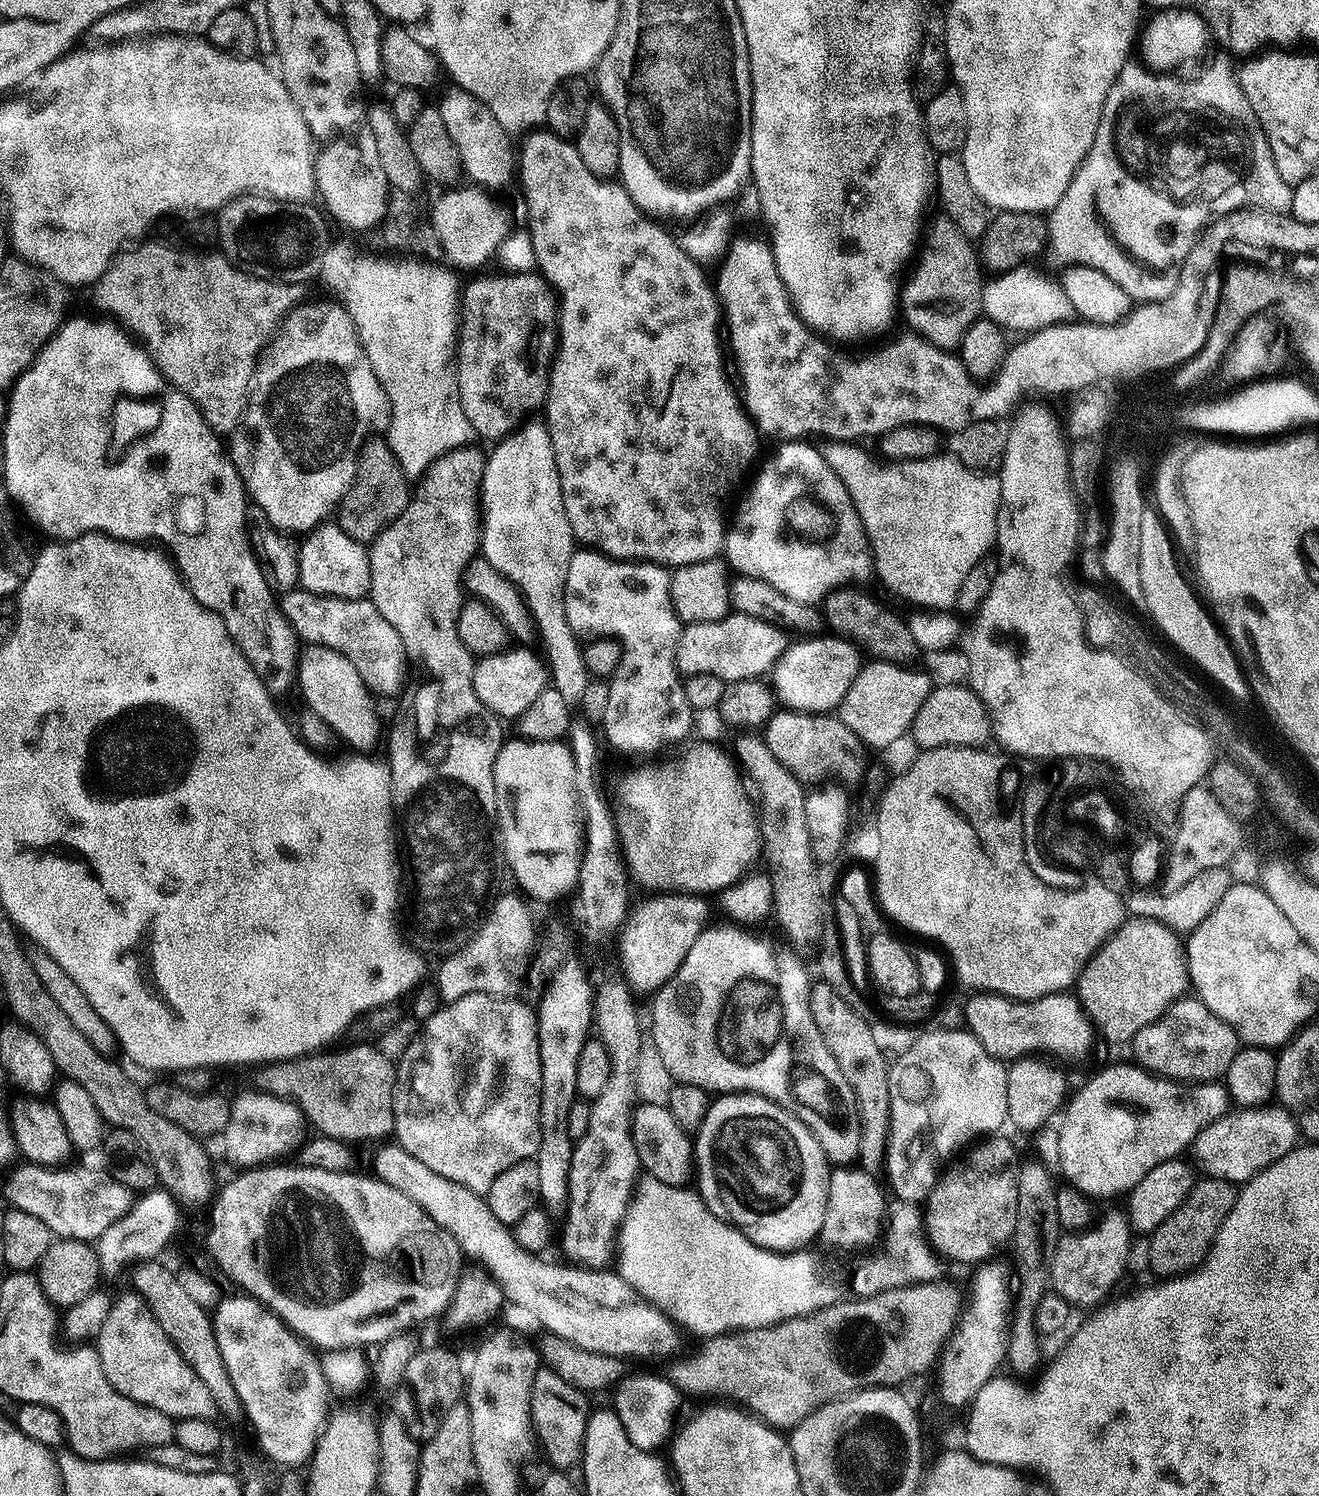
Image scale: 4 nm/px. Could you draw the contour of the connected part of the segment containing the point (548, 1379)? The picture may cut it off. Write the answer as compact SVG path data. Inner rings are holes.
M542 1366L536 1371L534 1386L530 1394L530 1414L533 1433L542 1445L542 1456L552 1463L557 1472L567 1473L584 1458L584 1435L590 1415L589 1397L581 1388L575 1388L566 1378L558 1378L554 1370Z

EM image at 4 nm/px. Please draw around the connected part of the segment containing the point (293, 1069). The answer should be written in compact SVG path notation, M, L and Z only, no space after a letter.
M352 1044L349 1048L340 1048L337 1052L333 1050L321 1050L313 1052L306 1056L296 1056L292 1060L278 1060L269 1062L263 1066L257 1067L255 1087L262 1092L269 1092L275 1096L283 1096L285 1099L292 1100L304 1111L305 1121L312 1124L317 1133L322 1136L340 1139L347 1142L355 1142L354 1140L376 1140L375 1142L383 1141L385 1138L391 1137L396 1131L396 1115L394 1114L394 1090L396 1089L396 1064L393 1060L382 1054L376 1046L371 1044Z

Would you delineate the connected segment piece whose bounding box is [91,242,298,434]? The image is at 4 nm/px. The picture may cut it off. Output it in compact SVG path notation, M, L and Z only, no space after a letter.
M167 242L159 243L137 243L132 246L137 248L129 247L113 259L91 289L96 308L139 341L152 360L152 367L198 406L205 422L217 434L235 433L248 405L256 361L278 325L296 307L297 285L252 276L212 250L185 250Z

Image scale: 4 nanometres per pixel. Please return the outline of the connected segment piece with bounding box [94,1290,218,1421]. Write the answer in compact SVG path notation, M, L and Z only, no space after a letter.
M128 1290L125 1296L116 1296L112 1301L110 1314L106 1314L106 1322L102 1322L100 1332L94 1338L94 1347L98 1358L102 1362L102 1374L106 1374L106 1382L118 1390L118 1394L126 1394L134 1402L142 1406L154 1406L154 1410L162 1410L162 1414L172 1417L173 1421L182 1418L209 1418L217 1415L216 1403L210 1398L210 1390L202 1386L202 1378L194 1374L194 1370L178 1354L174 1342L166 1334L162 1334L162 1326L150 1314L144 1305L144 1299L137 1296L135 1291Z

